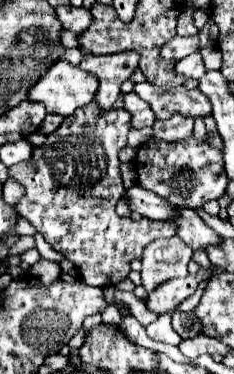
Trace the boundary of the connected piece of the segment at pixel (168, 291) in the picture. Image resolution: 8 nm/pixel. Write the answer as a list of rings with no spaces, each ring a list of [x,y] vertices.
[[[200,268],[200,272],[196,276],[188,274],[186,278],[172,278],[170,282],[164,282],[162,286],[158,286],[158,290],[154,290],[154,294],[150,294],[146,298],[148,308],[158,314],[162,314],[166,310],[176,310],[176,306],[184,298],[188,298],[208,274],[214,274],[214,270]]]

